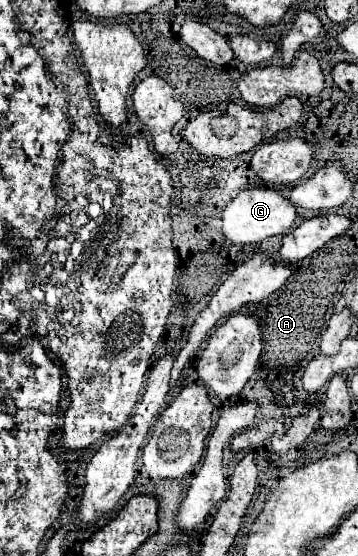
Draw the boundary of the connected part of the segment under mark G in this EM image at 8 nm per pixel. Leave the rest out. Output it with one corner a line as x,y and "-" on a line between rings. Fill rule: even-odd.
266,187
246,189
246,191
240,191
232,199
232,203
226,207
224,219
222,219
222,233
224,233
226,241
234,243
234,245
260,243
266,237
282,235
284,231
288,231
294,225
296,217
298,217
296,207
282,193
278,193
274,189
266,189

